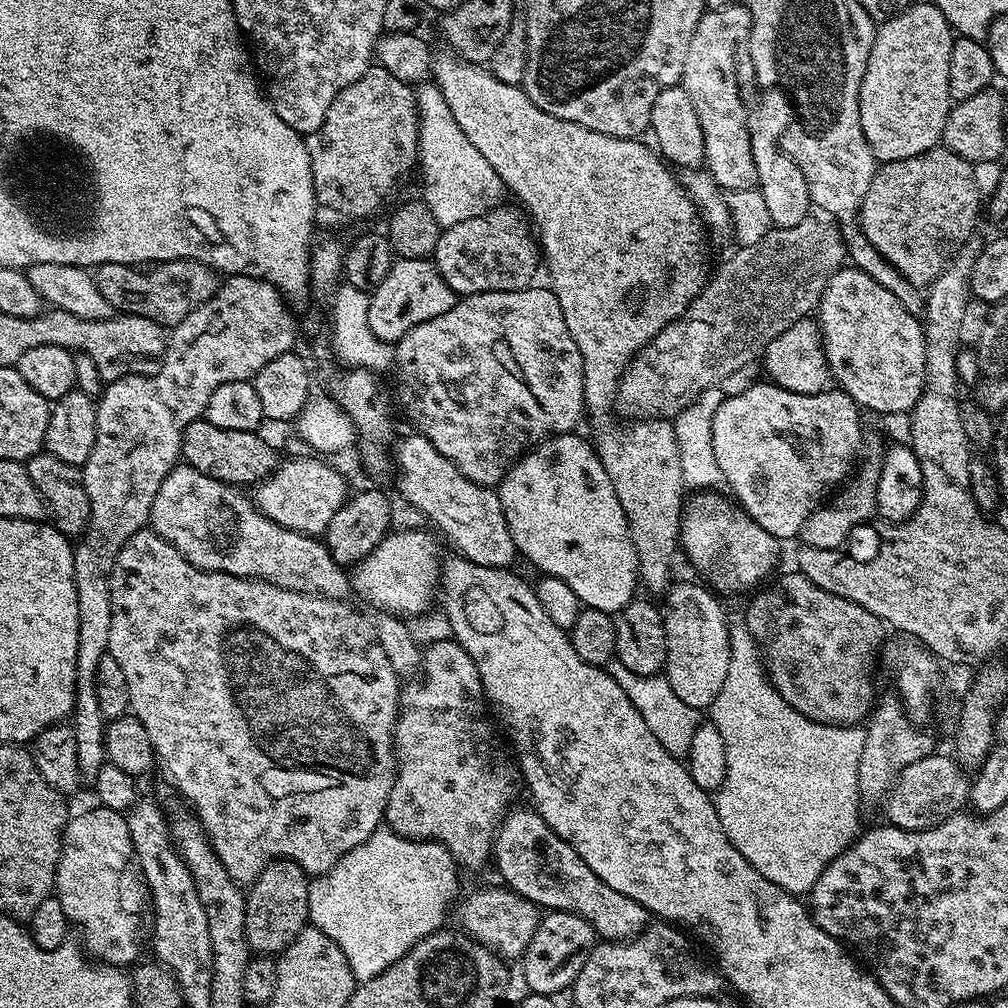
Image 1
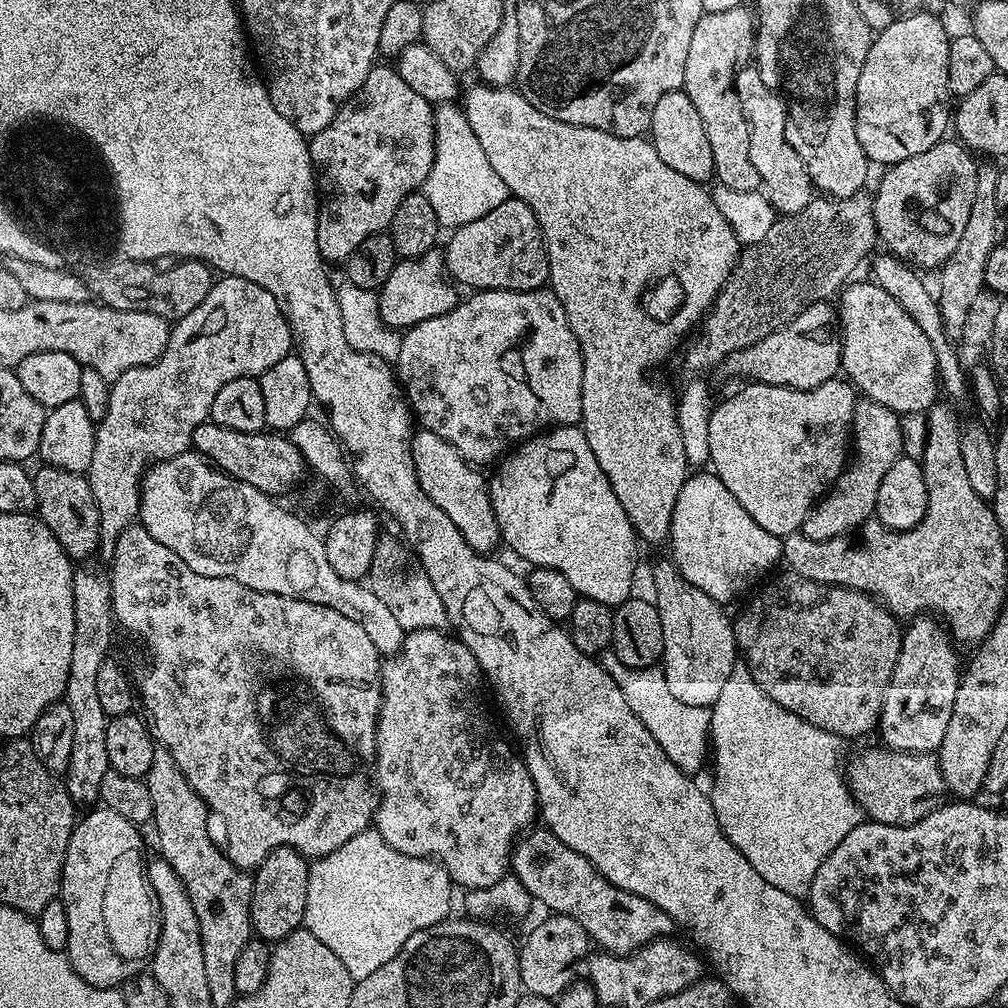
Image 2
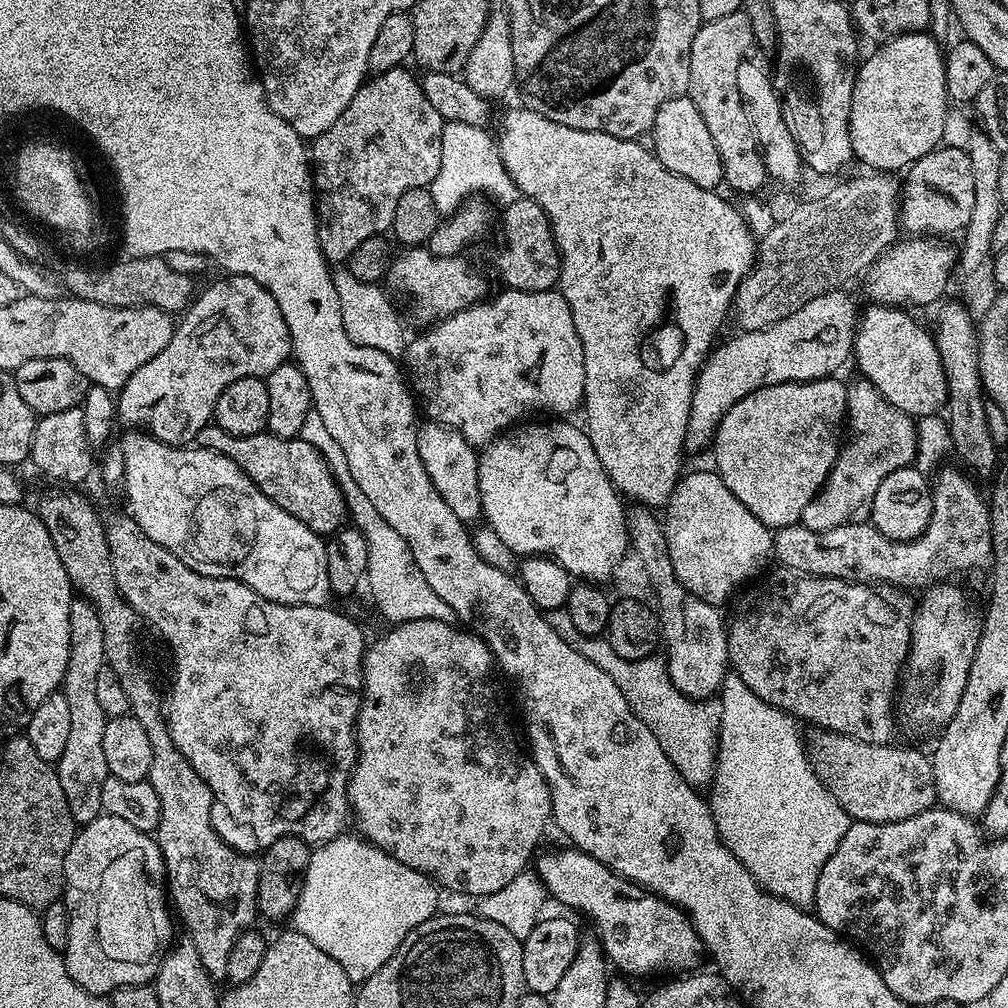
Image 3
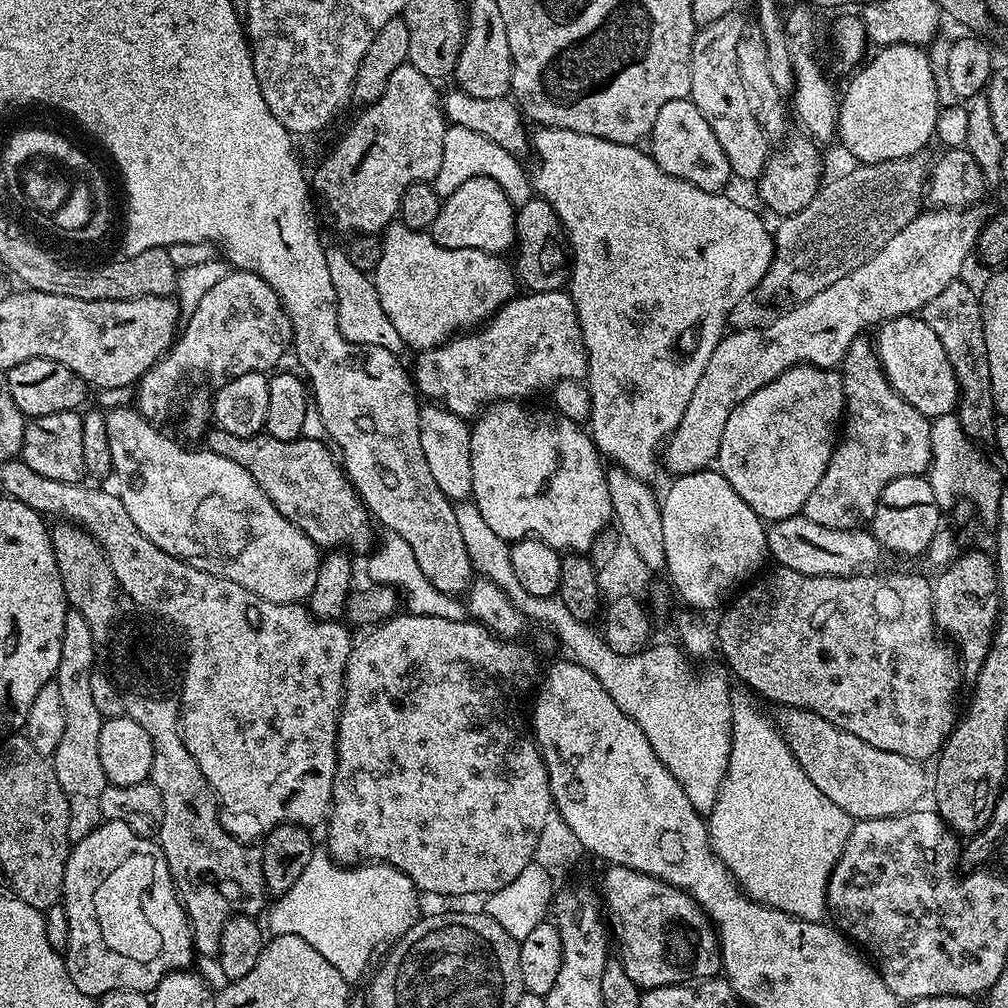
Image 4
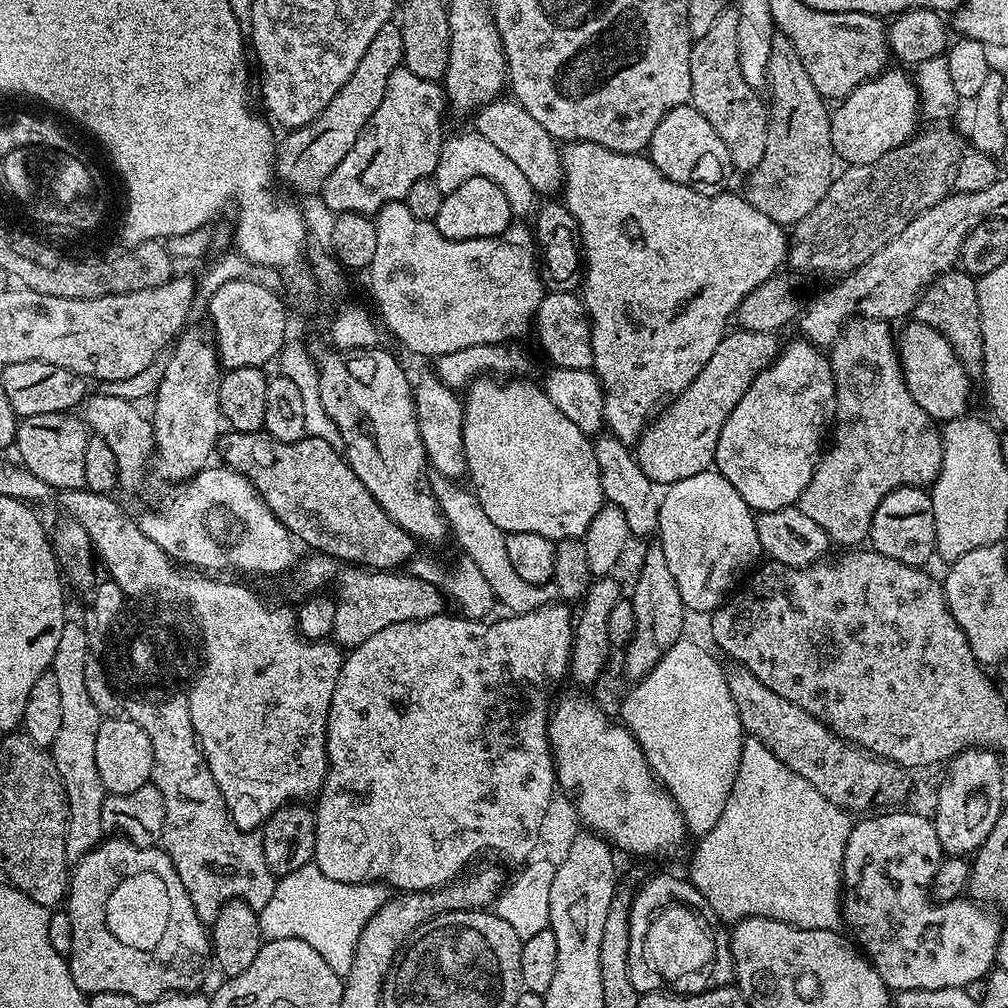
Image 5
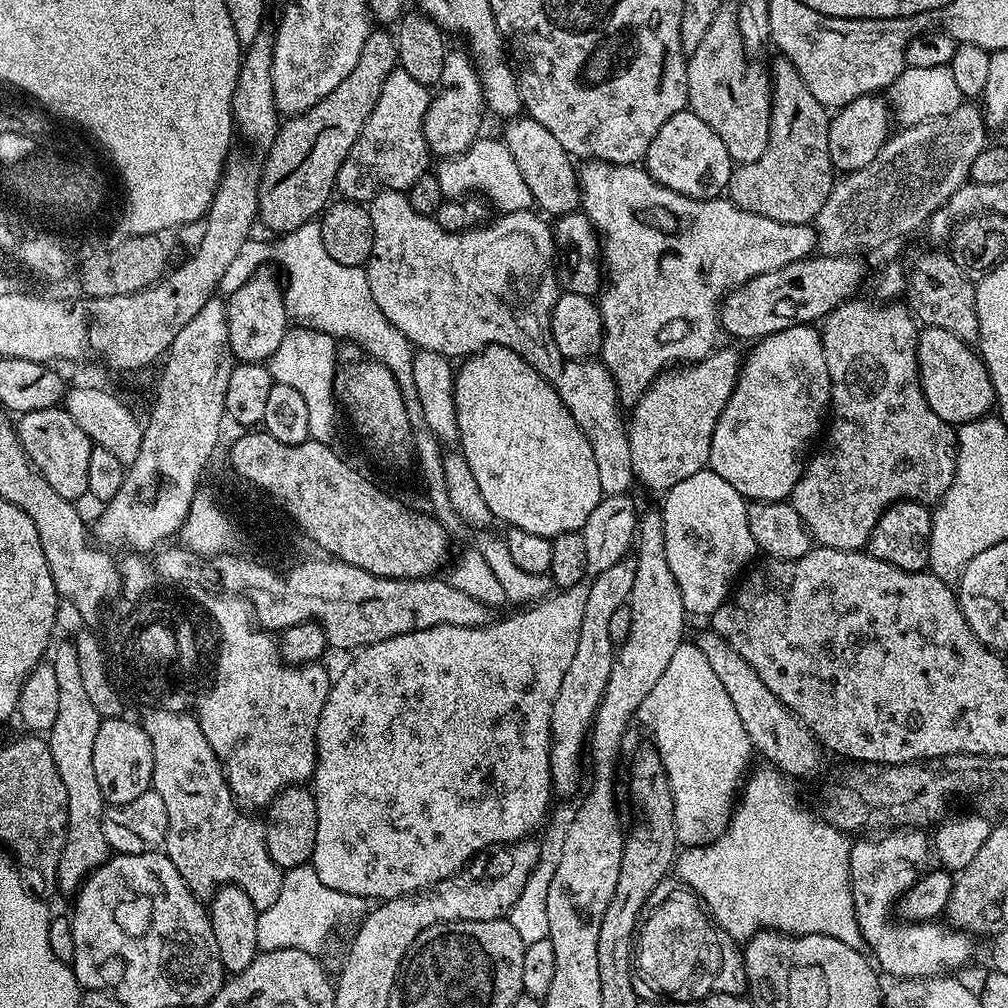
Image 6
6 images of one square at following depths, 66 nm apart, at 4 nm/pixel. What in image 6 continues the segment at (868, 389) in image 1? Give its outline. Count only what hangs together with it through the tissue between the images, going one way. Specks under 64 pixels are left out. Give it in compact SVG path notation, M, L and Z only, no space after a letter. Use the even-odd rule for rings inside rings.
M924 326L919 329L916 338L916 357L922 394L938 418L947 424L959 426L971 420L981 420L993 411L996 402L994 386L984 359L973 345L946 330Z

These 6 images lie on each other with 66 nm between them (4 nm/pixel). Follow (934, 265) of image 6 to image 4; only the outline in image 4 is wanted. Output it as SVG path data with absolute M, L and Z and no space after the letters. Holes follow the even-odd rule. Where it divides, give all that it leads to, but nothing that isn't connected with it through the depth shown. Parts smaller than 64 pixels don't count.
M963 279L950 282L938 298L930 298L922 310L922 318L934 334L938 334L938 342L946 350L946 358L950 358L950 366L954 366L954 378L958 382L960 402L956 405L954 415L960 420L960 425L970 439L977 445L991 445L994 438L994 426L998 413L992 383L990 382L990 362L986 354L986 334L984 319L980 309L980 297L977 289L964 284Z

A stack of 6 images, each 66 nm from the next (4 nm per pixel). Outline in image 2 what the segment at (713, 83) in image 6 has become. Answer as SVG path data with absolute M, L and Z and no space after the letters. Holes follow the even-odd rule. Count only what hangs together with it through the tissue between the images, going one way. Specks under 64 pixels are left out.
M747 7L734 10L718 10L705 12L698 18L698 26L694 26L694 35L690 38L690 50L686 53L686 74L683 91L694 102L694 110L698 110L698 118L702 118L702 127L706 130L706 138L710 142L710 150L714 154L715 179L722 186L730 186L730 190L757 190L760 188L758 169L750 162L750 130L746 126L746 114L742 114L742 102L738 102L736 93L736 72L745 63L744 60L754 52L754 16Z

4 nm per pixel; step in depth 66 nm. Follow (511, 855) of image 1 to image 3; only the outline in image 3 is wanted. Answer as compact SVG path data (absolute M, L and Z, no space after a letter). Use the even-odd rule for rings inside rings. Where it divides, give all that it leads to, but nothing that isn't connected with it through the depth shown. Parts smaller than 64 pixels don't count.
M563 847L557 852L541 851L535 857L534 871L544 884L545 893L551 899L553 896L558 903L565 904L568 908L577 908L578 911L585 912L592 919L592 924L596 927L595 939L599 940L604 947L605 957L613 965L616 963L622 971L629 972L629 974L624 973L629 977L640 976L643 972L652 972L656 964L661 964L662 967L669 968L672 972L687 973L689 967L684 959L684 952L690 947L690 940L680 940L680 936L686 936L684 924L688 920L687 914L670 901L663 900L653 892L647 892L639 884L631 884L617 872L611 872L605 864L590 858L590 854L581 852L579 848Z

